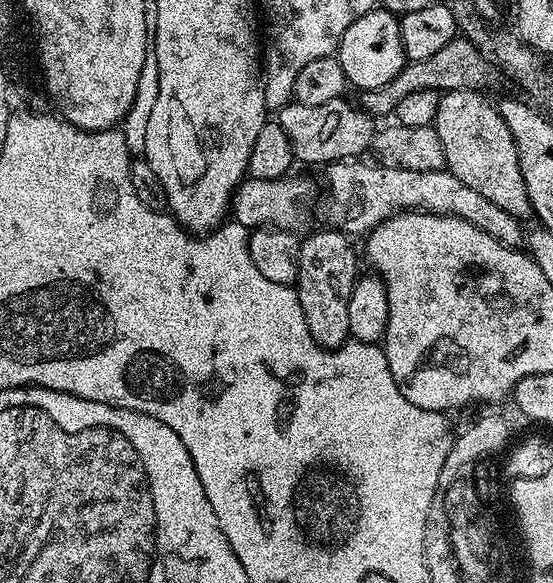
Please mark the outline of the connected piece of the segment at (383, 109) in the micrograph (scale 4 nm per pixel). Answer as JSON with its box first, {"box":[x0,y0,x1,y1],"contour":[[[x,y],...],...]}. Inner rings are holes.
{"box":[358,35,500,119],"contour":[[[456,35],[441,51],[429,55],[429,59],[417,59],[407,61],[396,77],[389,79],[385,87],[380,89],[365,89],[358,94],[358,104],[371,114],[372,118],[380,119],[386,115],[394,114],[397,103],[405,99],[412,91],[425,91],[426,89],[438,89],[440,94],[449,91],[461,91],[462,89],[477,89],[488,91],[499,81],[500,70],[496,62],[490,56],[485,55],[484,50],[467,40],[463,35]]]}

